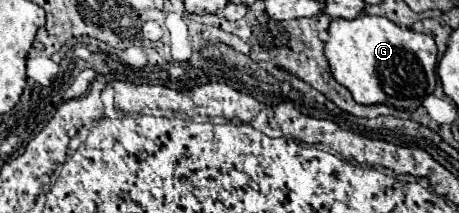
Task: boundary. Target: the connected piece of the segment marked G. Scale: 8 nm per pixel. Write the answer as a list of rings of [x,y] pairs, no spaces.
[[[358,16],[354,20],[344,20],[344,18],[334,18],[330,22],[328,28],[328,42],[324,48],[324,56],[328,58],[332,76],[336,78],[338,84],[342,84],[344,88],[350,90],[352,98],[358,104],[386,104],[386,106],[394,106],[398,110],[406,110],[406,112],[414,112],[426,96],[430,96],[434,92],[436,86],[436,42],[432,36],[428,34],[418,34],[410,28],[402,28],[394,22],[390,22],[384,16]]]

